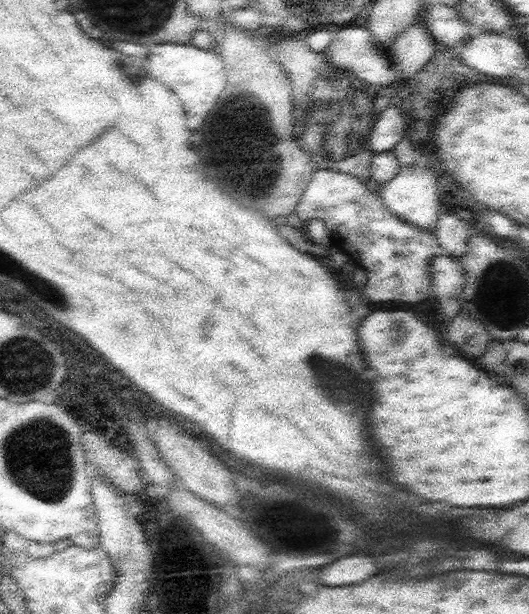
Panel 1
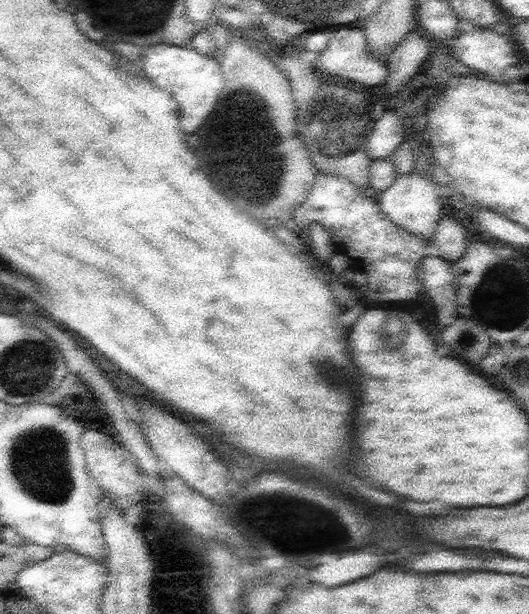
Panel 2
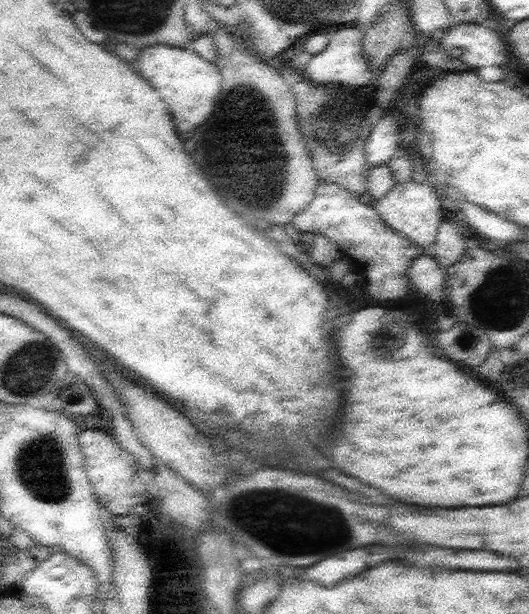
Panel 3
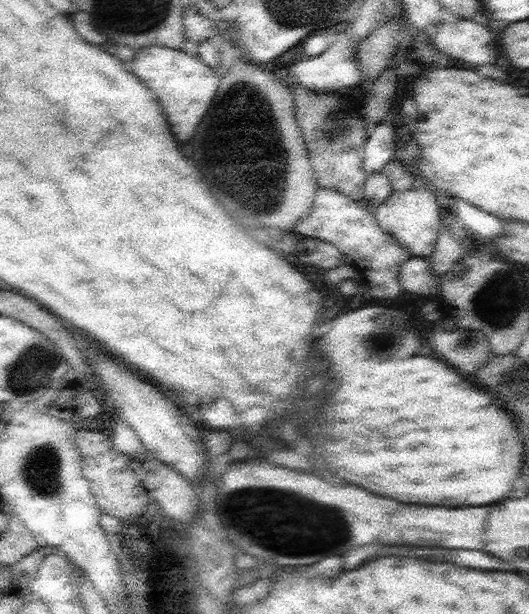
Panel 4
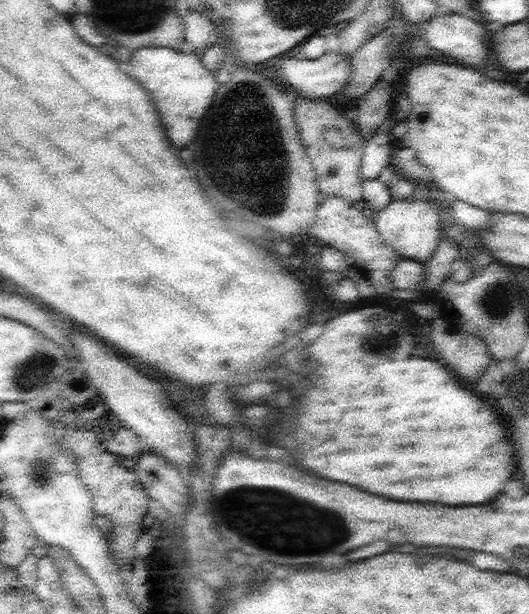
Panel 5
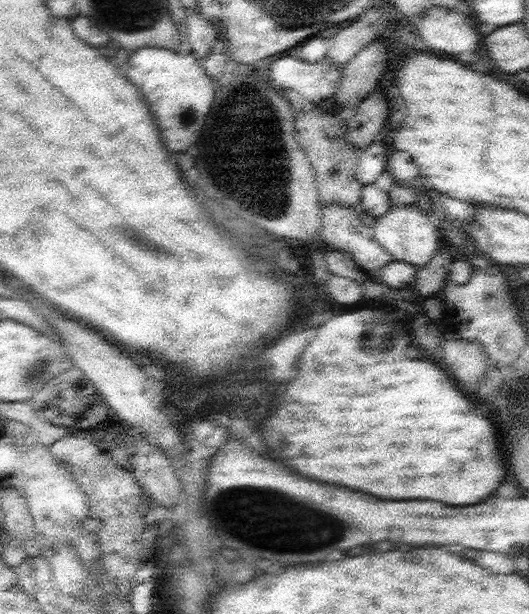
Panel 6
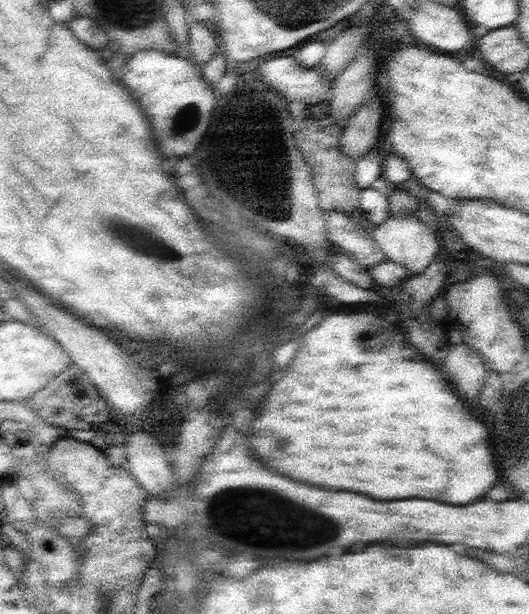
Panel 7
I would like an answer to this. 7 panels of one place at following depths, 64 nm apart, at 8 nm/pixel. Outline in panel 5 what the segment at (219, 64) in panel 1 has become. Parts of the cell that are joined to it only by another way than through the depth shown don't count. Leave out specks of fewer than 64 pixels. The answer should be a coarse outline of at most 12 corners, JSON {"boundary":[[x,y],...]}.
{"boundary":[[141,48],[151,92],[171,146],[193,140],[219,88],[191,50]]}

